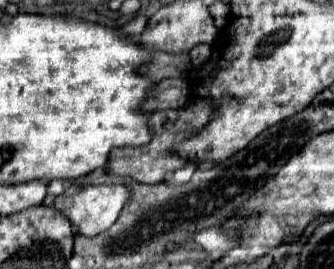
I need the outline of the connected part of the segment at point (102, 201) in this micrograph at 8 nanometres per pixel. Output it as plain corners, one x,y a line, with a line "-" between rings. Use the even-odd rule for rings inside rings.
118,183
118,185
84,185
84,187
72,185
60,197
56,197
54,207
58,211
62,211
74,227
78,227
78,233
82,233
86,237
94,237
102,231
108,231
114,225
122,207
128,203
128,199
130,199
130,187
122,185
122,183

